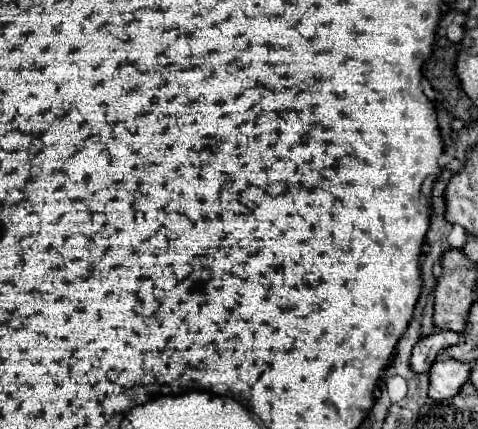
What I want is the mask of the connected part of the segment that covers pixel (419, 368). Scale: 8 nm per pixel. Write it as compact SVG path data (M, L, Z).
M436 330L434 334L420 340L420 344L414 346L414 352L410 358L414 372L428 372L428 368L432 368L432 362L436 360L436 356L442 354L446 348L454 346L458 340L460 340L460 336L456 332L444 332L444 330Z

